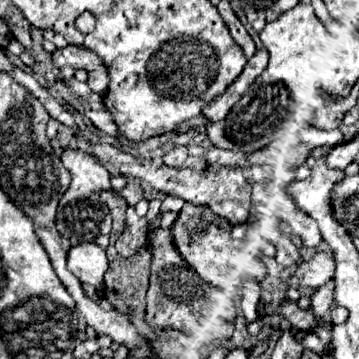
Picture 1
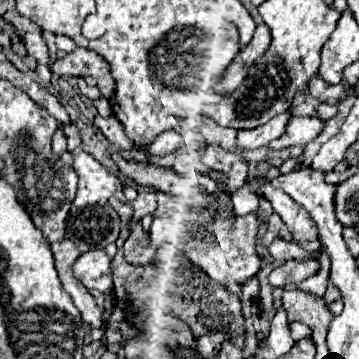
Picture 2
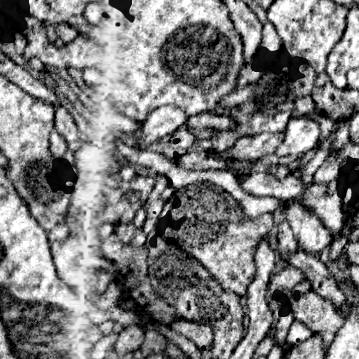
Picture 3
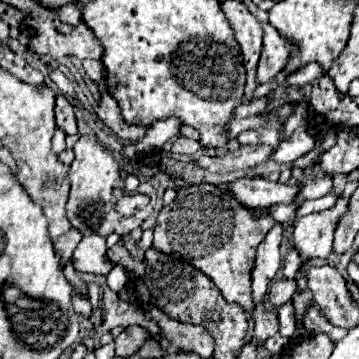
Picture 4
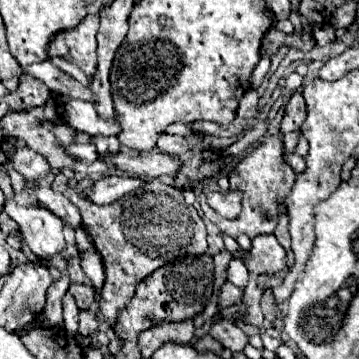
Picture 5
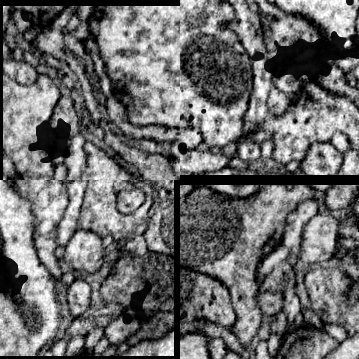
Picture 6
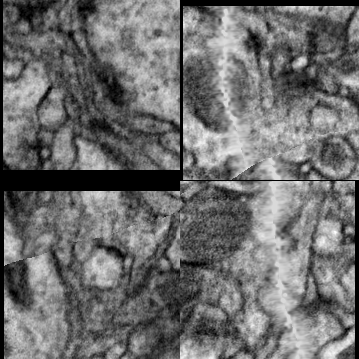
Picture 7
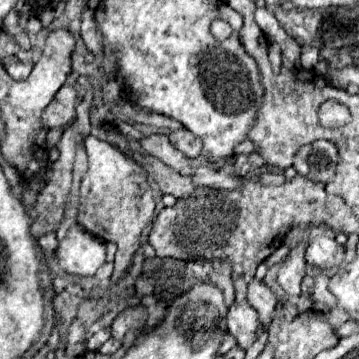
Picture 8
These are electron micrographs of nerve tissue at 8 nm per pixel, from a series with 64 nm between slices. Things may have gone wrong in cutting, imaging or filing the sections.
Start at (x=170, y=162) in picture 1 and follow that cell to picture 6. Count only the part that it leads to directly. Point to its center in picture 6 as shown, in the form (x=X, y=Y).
(x=191, y=138)

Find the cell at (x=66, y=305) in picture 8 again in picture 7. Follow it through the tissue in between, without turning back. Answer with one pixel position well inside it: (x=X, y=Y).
(x=95, y=314)

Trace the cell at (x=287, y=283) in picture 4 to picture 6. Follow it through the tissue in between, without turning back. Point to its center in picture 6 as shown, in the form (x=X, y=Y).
(x=271, y=304)

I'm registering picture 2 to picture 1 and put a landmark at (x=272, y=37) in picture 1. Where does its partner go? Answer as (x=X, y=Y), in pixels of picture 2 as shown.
(x=271, y=16)

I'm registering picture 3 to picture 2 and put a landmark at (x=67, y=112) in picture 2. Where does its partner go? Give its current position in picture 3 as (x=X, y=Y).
(x=63, y=106)

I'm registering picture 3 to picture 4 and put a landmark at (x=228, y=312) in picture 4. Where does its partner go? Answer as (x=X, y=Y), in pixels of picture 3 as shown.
(x=228, y=304)

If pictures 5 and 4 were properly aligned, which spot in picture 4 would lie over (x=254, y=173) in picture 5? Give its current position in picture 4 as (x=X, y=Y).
(x=104, y=173)

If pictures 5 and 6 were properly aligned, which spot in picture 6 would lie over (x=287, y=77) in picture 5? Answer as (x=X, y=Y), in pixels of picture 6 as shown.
(x=73, y=83)

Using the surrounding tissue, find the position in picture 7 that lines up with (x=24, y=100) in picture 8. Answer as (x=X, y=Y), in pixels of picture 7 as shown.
(x=14, y=100)

